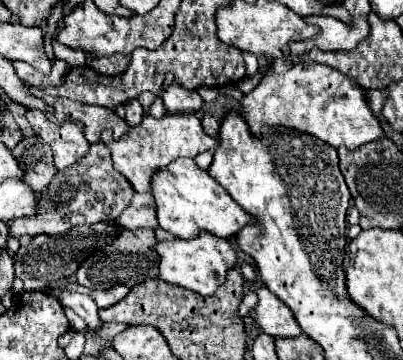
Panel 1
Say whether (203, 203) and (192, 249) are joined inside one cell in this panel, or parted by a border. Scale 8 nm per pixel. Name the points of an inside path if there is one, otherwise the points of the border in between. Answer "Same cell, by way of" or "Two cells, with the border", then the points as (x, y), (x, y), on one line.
Two cells, with the border (176, 238), (194, 239), (201, 231), (206, 231), (211, 233), (211, 235), (232, 240)

